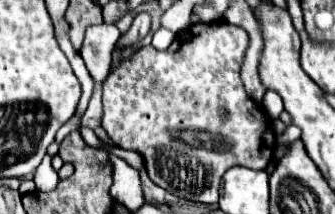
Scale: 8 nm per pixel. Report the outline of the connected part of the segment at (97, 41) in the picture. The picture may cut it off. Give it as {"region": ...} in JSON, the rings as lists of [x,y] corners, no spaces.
{"region":[[[91,25],[87,29],[83,47],[79,49],[79,55],[83,57],[91,77],[95,83],[103,83],[111,69],[111,55],[115,49],[115,43],[119,41],[121,33],[115,25]]]}

